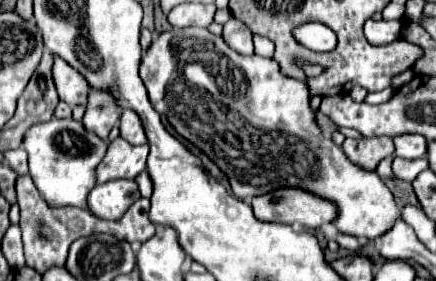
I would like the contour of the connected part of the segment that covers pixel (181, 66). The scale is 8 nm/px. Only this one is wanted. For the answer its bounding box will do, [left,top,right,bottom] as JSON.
[140,29,402,239]

